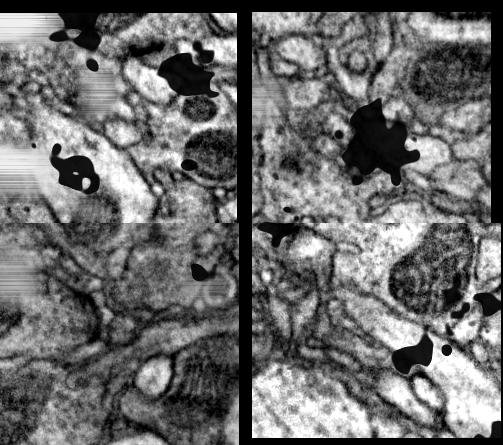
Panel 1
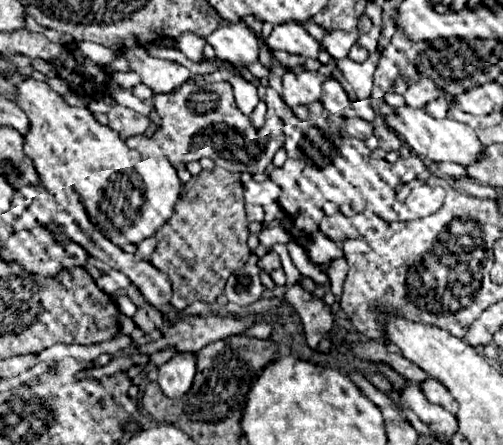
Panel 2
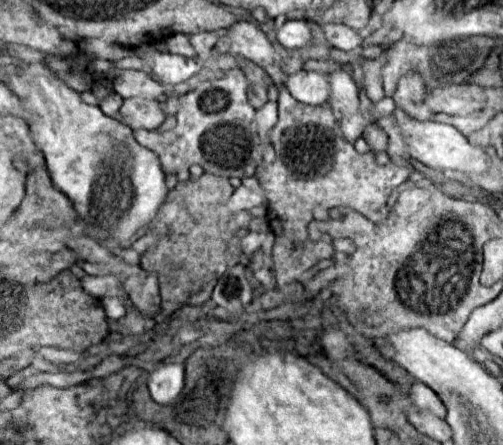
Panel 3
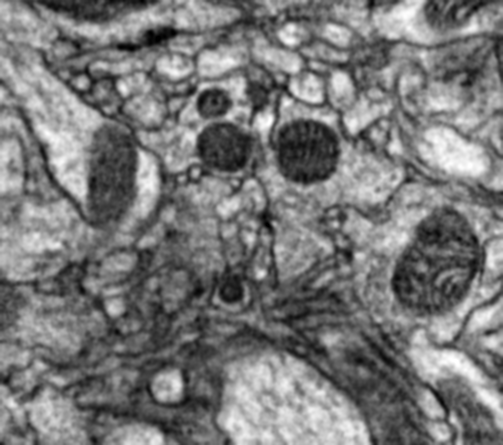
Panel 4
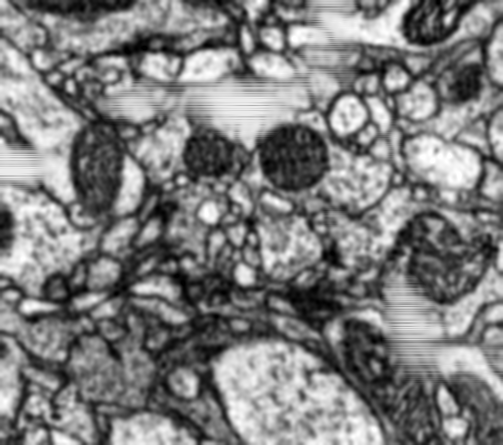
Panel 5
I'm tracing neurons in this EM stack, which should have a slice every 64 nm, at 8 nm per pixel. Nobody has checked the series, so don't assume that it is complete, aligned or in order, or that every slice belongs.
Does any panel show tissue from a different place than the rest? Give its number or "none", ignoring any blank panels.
none

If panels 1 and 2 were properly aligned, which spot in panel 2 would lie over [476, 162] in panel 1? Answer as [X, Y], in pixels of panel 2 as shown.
[499, 147]

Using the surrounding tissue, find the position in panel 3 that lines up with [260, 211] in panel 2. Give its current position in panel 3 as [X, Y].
[249, 214]

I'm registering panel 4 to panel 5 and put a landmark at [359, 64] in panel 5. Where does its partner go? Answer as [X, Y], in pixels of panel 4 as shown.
[372, 59]

